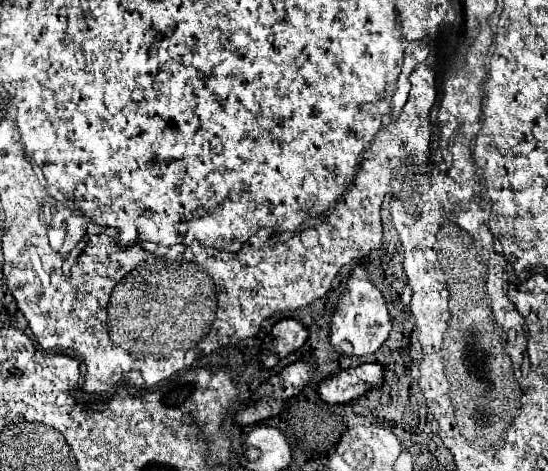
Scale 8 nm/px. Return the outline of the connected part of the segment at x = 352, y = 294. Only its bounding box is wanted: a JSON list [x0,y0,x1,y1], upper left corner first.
[329,266,391,356]

